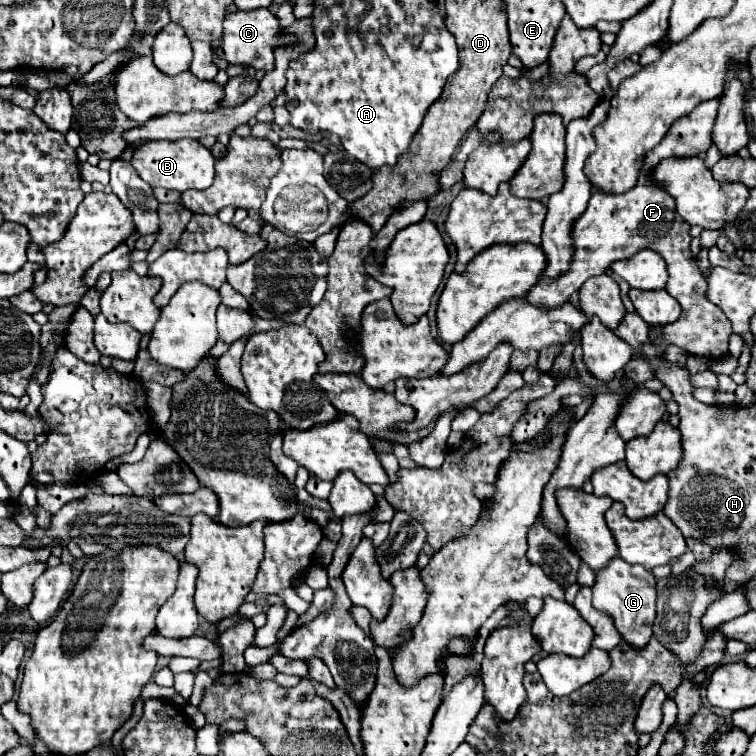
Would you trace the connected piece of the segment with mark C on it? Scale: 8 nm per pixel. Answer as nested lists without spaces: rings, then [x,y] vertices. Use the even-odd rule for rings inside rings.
[[[253,9],[253,11],[237,11],[227,13],[223,23],[223,43],[215,51],[217,57],[227,61],[229,65],[243,65],[253,69],[271,71],[273,69],[273,49],[295,43],[295,37],[287,37],[279,19],[269,9]]]

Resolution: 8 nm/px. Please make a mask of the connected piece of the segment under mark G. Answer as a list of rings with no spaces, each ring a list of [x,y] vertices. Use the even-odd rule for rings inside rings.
[[[613,559],[609,567],[599,571],[597,581],[593,585],[595,609],[607,613],[613,619],[613,625],[619,631],[621,639],[635,649],[645,647],[653,635],[651,627],[655,621],[655,599],[657,599],[655,585],[657,583],[651,571],[643,569],[641,565],[629,565],[623,559]]]

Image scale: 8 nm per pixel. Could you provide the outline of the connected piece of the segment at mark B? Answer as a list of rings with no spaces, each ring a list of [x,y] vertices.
[[[149,141],[135,151],[131,165],[151,187],[165,187],[183,193],[187,189],[207,189],[213,183],[215,159],[211,151],[205,149],[199,141]]]

